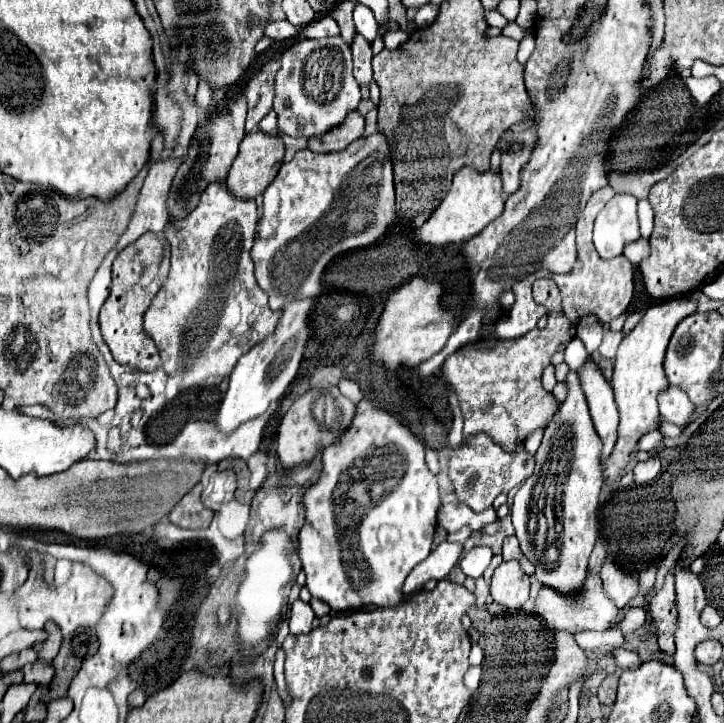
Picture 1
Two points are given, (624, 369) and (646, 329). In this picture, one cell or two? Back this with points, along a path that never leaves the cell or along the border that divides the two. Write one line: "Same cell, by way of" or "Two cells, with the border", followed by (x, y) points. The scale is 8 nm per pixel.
Same cell, by way of (624, 366)

